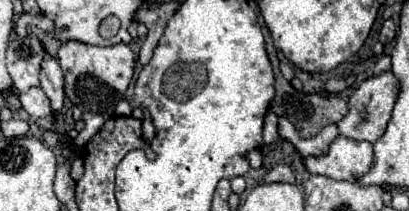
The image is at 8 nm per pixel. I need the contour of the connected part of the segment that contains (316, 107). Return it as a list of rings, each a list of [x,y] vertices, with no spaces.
[[[268,41],[268,55],[270,55],[270,61],[272,61],[272,67],[274,67],[274,73],[276,73],[276,95],[272,99],[272,107],[270,111],[274,111],[278,117],[286,117],[288,121],[292,121],[292,125],[296,127],[296,131],[300,133],[302,139],[308,139],[308,137],[314,137],[320,129],[324,129],[326,125],[330,123],[338,123],[346,113],[348,113],[348,105],[342,97],[336,95],[336,101],[334,101],[334,95],[306,95],[302,91],[296,91],[280,73],[278,69],[278,59],[276,59],[276,49],[274,45]]]

